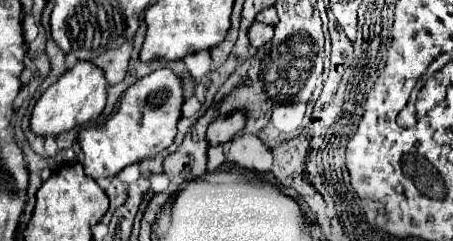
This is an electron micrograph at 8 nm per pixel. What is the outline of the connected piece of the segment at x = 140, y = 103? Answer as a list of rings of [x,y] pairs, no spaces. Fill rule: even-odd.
[[[157,69],[151,75],[133,83],[103,125],[85,127],[79,131],[77,141],[83,151],[85,173],[93,179],[115,177],[127,165],[139,163],[147,157],[159,155],[169,147],[177,133],[177,121],[181,119],[183,89],[181,79],[171,69]]]

